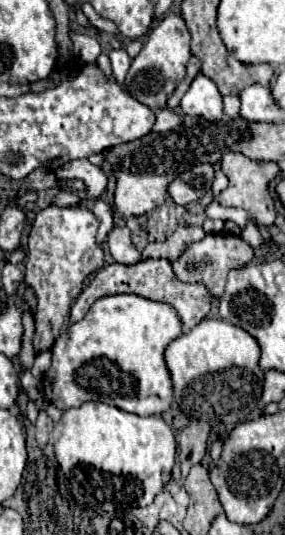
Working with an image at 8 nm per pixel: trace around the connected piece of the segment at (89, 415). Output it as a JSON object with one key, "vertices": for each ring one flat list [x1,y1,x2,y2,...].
{"vertices":[[85,402,79,408,63,412,61,420,53,428,55,458,71,482,71,494,83,498,87,504,97,506,109,514,127,512,137,506,149,506,159,490,169,482,171,468,175,464,175,436,161,416,137,416,103,402]]}

